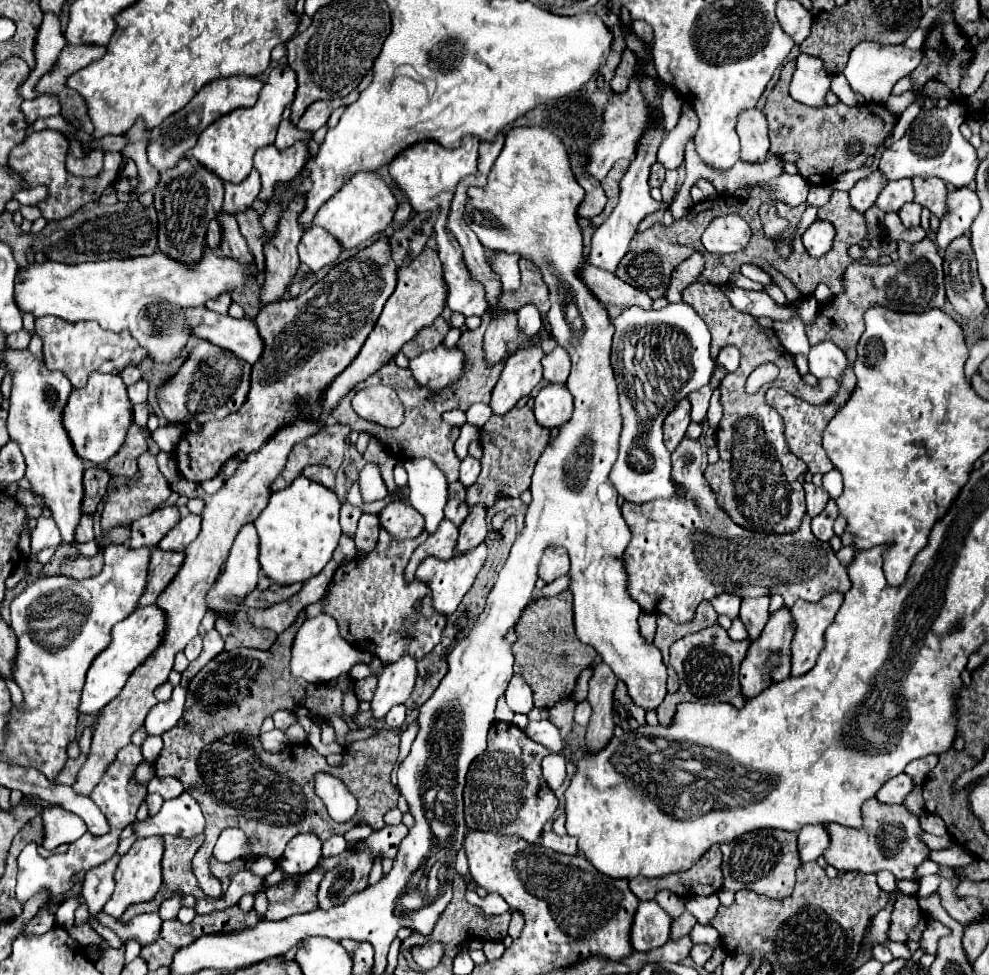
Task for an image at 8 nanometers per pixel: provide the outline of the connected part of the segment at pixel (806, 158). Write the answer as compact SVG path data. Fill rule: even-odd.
M788 61L782 67L776 87L766 97L764 113L770 127L770 153L796 153L798 175L804 177L810 185L834 183L838 175L862 167L866 159L876 153L878 145L894 129L898 117L886 107L882 107L880 103L864 103L858 107L848 107L844 103L836 103L832 107L806 107L802 103L796 103L788 95L788 83L794 67L796 61ZM858 137L864 143L864 151L860 153L860 157L848 159L844 153L844 145L846 141Z

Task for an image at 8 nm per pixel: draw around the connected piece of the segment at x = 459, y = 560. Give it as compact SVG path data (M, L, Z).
M478 545L476 549L464 553L464 555L454 555L448 561L440 561L436 557L428 557L418 569L416 569L416 579L422 583L428 583L430 591L432 591L432 607L436 609L436 613L440 615L452 615L456 611L456 607L460 605L462 597L468 593L468 589L472 587L478 571L484 565L486 559L486 545Z

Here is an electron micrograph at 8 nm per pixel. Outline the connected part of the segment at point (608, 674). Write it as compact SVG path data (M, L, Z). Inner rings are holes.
M598 663L594 669L594 677L590 679L588 703L592 705L592 717L586 727L586 751L598 753L614 735L614 721L612 721L612 693L618 679L616 675L604 665Z

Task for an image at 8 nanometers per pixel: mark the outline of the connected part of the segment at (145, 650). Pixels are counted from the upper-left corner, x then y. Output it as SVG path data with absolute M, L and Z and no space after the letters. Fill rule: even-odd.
M156 605L136 609L132 615L128 615L128 619L116 623L116 627L112 627L112 643L92 661L92 667L86 673L86 683L82 689L78 713L96 715L104 705L108 705L122 691L130 673L138 665L142 665L150 657L150 653L160 645L164 629L166 629L166 619Z

